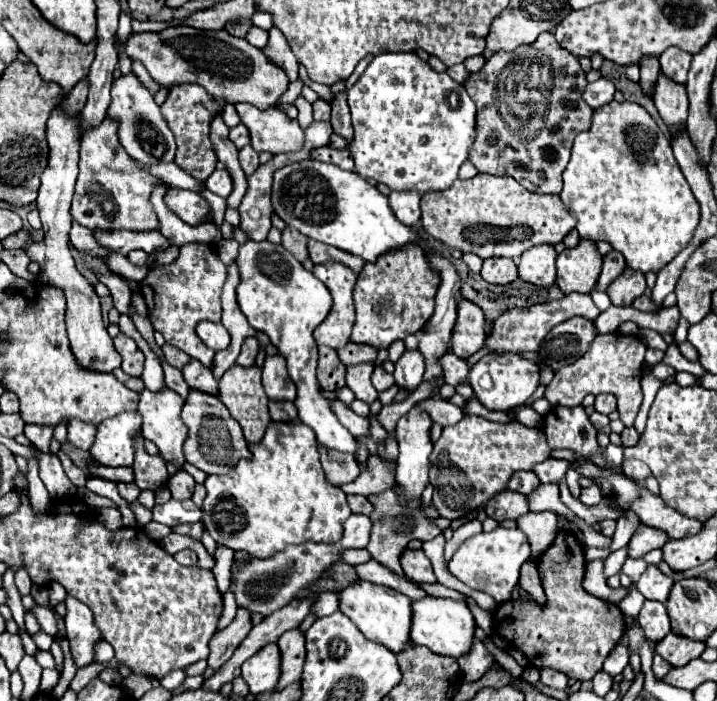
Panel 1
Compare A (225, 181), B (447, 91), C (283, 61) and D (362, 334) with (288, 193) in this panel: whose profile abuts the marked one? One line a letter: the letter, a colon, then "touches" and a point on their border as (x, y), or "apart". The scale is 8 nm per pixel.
A: apart
B: touches (361, 175)
C: apart
D: touches (390, 250)

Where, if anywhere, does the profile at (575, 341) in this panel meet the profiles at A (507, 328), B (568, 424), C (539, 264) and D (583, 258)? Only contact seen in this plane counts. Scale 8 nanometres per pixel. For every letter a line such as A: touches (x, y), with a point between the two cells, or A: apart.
A: touches (562, 322)
B: apart
C: apart
D: apart

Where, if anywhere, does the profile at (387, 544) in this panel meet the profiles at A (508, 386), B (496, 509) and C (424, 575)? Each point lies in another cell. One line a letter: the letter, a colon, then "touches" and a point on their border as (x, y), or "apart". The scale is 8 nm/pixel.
A: apart
B: apart
C: touches (401, 565)

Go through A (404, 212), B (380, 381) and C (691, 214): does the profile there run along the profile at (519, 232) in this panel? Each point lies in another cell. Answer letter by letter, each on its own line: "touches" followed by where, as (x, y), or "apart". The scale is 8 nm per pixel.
A: touches (420, 210)
B: apart
C: touches (567, 210)

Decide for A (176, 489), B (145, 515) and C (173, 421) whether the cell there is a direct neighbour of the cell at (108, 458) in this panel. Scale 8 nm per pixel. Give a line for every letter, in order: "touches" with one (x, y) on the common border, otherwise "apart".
A: apart
B: apart
C: touches (140, 420)

